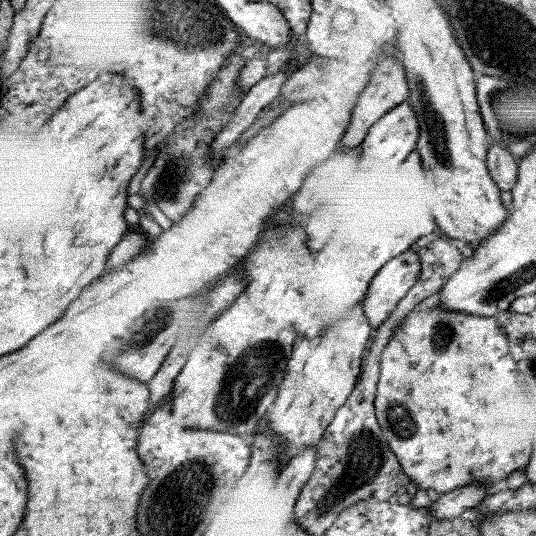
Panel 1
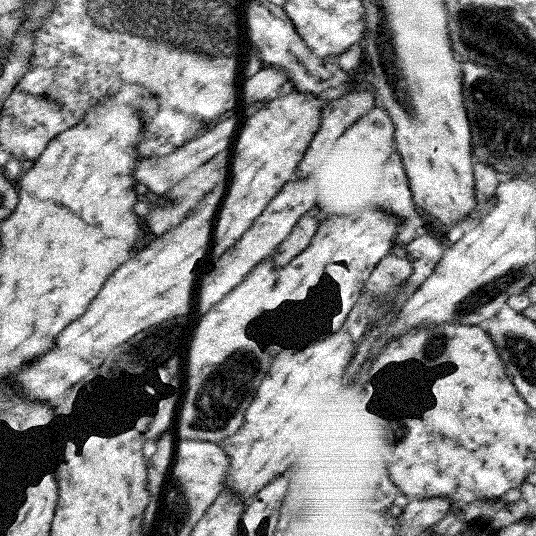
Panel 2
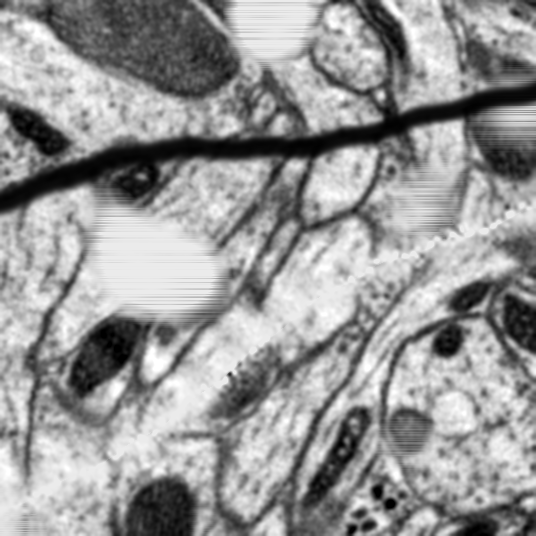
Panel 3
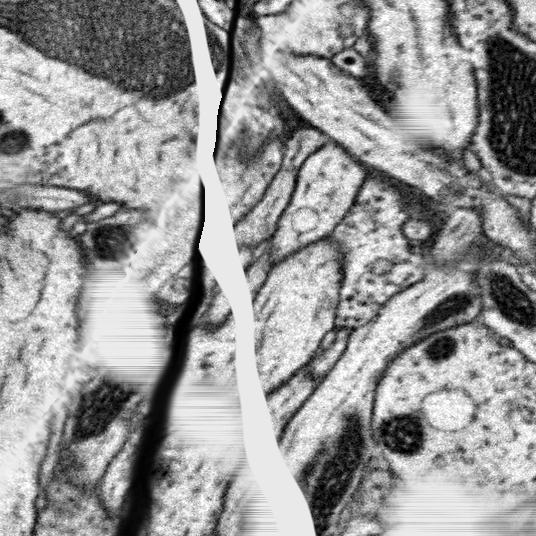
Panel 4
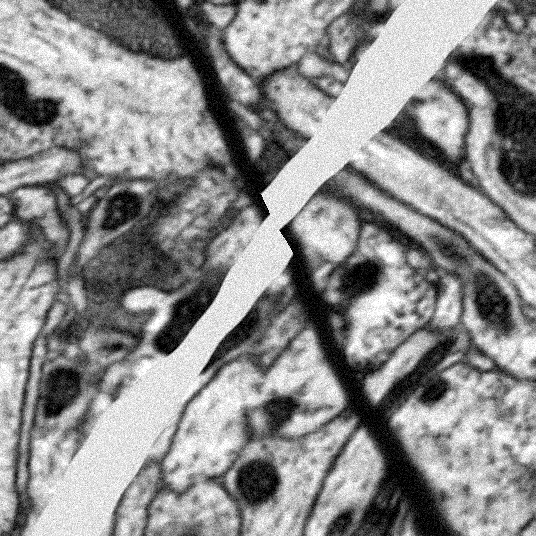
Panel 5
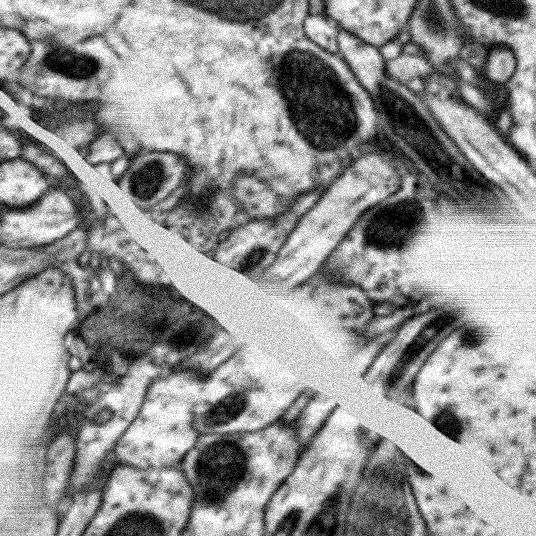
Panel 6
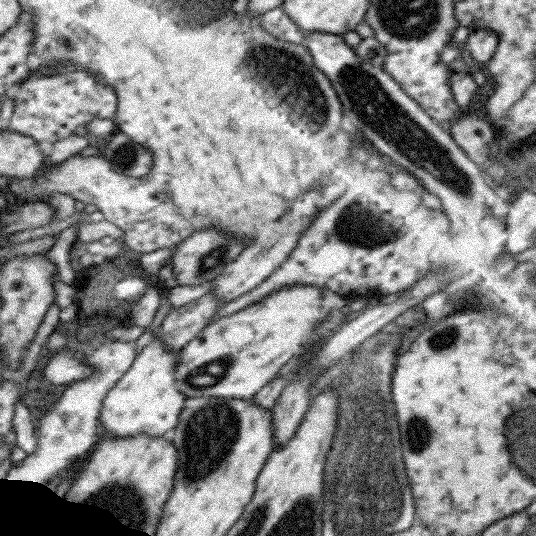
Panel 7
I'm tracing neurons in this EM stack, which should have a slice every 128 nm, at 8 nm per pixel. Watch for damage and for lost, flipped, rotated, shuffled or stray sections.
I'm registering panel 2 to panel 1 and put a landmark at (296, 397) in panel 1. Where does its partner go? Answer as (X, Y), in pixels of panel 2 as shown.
(280, 396)

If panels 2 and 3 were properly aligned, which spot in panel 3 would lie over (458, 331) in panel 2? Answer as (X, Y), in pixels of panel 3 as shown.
(470, 316)

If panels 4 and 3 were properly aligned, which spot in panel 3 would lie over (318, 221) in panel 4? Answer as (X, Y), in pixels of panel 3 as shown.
(327, 215)

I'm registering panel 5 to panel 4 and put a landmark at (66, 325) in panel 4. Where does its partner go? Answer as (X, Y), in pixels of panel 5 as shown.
(54, 284)

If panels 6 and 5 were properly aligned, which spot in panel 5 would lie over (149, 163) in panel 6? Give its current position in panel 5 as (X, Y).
(111, 198)

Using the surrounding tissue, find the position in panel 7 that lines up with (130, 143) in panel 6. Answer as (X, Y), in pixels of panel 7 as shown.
(113, 122)

